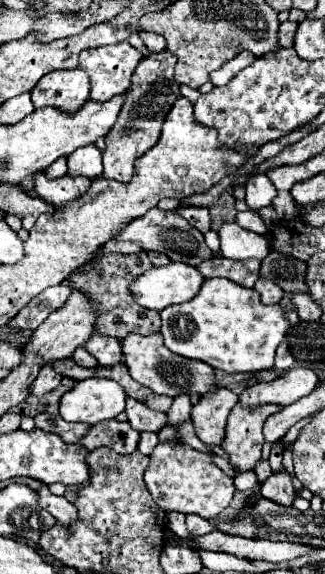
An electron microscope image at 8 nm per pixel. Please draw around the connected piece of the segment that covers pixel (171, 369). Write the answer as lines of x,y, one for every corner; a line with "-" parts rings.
129,334
129,338
121,340
123,346
123,356
125,356
125,366
129,368
129,374
133,380
139,384
151,388
157,394
165,396
179,396
179,394
199,394
203,396
205,392
213,390
215,384
215,372
209,364
201,360
189,360
179,354
173,354
165,344
161,334
149,334
149,336
139,336
139,334

